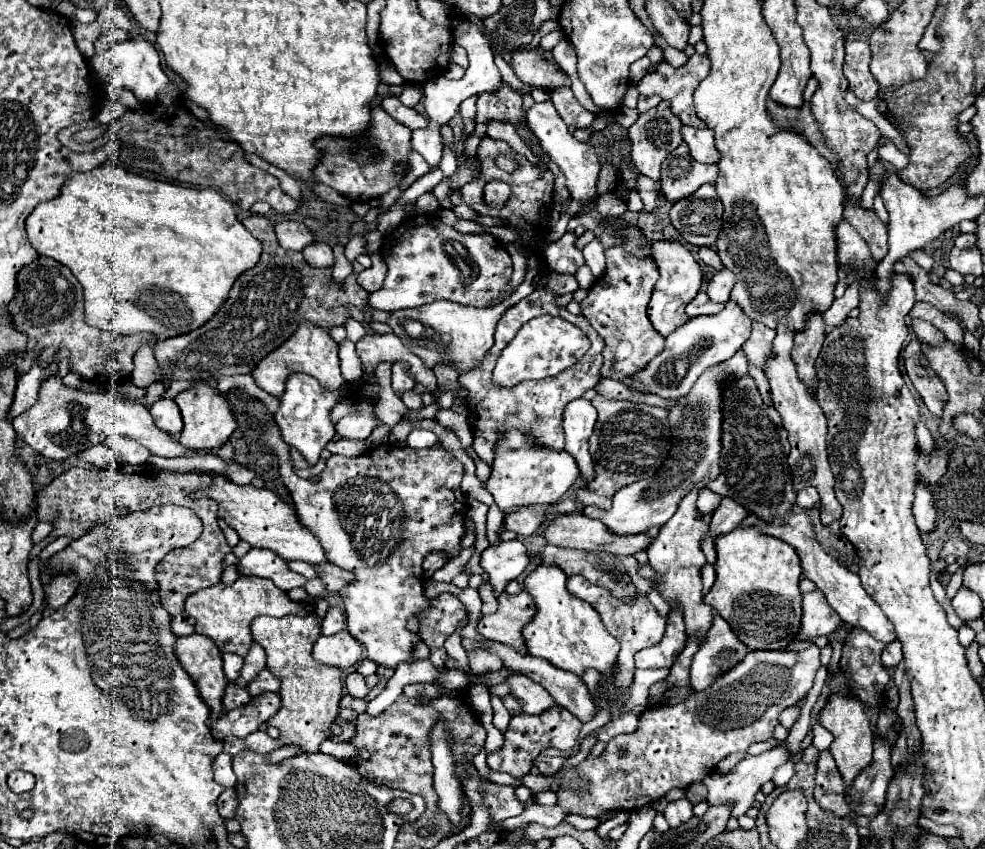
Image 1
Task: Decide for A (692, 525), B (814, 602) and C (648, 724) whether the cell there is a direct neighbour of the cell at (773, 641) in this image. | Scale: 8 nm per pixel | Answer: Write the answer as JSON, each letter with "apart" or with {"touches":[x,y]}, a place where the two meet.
{"A":{"touches":[708,604]},"B":{"touches":[800,618]},"C":{"touches":[767,649]}}

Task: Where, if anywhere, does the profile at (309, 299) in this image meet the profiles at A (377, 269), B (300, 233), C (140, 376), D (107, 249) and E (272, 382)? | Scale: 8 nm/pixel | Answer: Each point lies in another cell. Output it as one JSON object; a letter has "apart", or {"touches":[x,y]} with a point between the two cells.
{"A":{"touches":[361,285]},"B":{"touches":[280,244]},"C":{"touches":[156,359]},"D":{"touches":[231,285]},"E":{"touches":[288,338]}}

